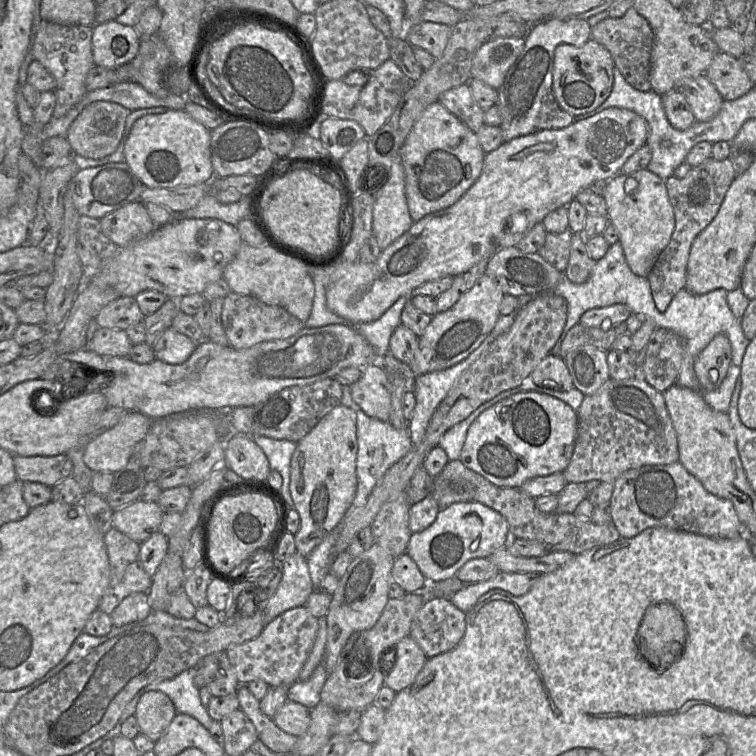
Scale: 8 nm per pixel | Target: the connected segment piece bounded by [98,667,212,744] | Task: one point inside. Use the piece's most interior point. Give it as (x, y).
(185, 695)

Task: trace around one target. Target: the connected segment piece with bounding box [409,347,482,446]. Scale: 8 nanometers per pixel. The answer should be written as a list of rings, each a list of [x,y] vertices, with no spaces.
[[[476,348],[465,359],[457,364],[416,377],[413,392],[416,405],[409,420],[411,442],[418,445],[425,434],[429,420],[435,409],[446,397],[460,375],[469,368],[482,354],[481,348]]]

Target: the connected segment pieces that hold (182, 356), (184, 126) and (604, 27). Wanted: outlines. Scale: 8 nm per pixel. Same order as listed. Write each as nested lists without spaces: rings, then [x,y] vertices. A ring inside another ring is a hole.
[[[172,328],[166,329],[152,346],[155,358],[168,364],[185,362],[198,343]]]
[[[184,110],[145,115],[131,128],[124,146],[124,162],[148,188],[180,188],[209,183],[214,178],[210,131]]]
[[[634,7],[620,18],[606,18],[591,28],[591,38],[604,46],[612,56],[614,66],[626,82],[636,90],[651,91],[649,79],[654,32],[648,21]]]

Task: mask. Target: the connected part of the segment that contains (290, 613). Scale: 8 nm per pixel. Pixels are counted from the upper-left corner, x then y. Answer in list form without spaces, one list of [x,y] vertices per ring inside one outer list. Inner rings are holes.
[[[305,606],[289,609],[269,622],[259,636],[228,649],[240,685],[262,680],[270,687],[291,686],[298,681],[300,671],[311,651],[319,628],[319,619]]]

